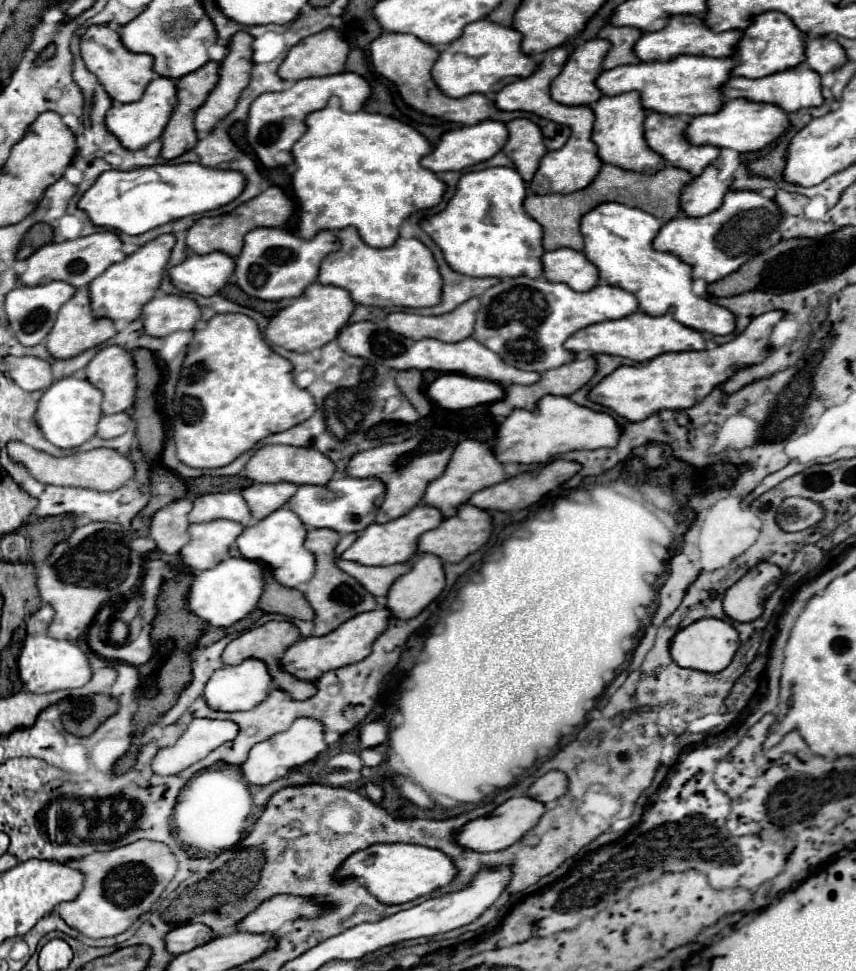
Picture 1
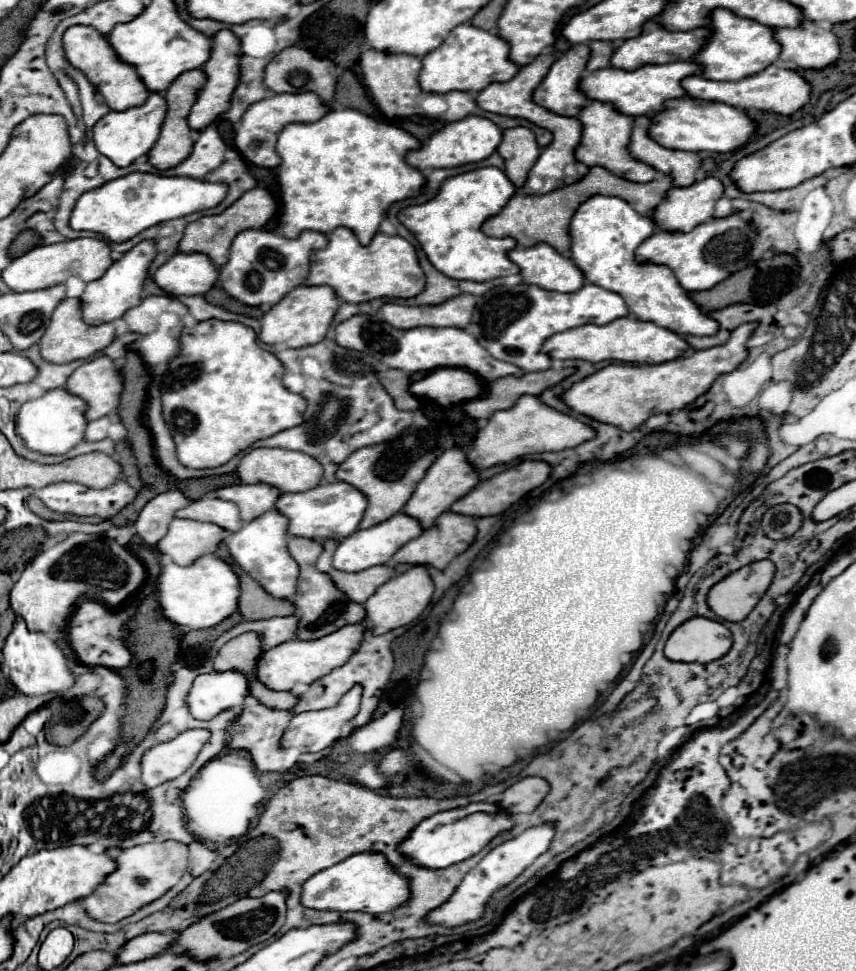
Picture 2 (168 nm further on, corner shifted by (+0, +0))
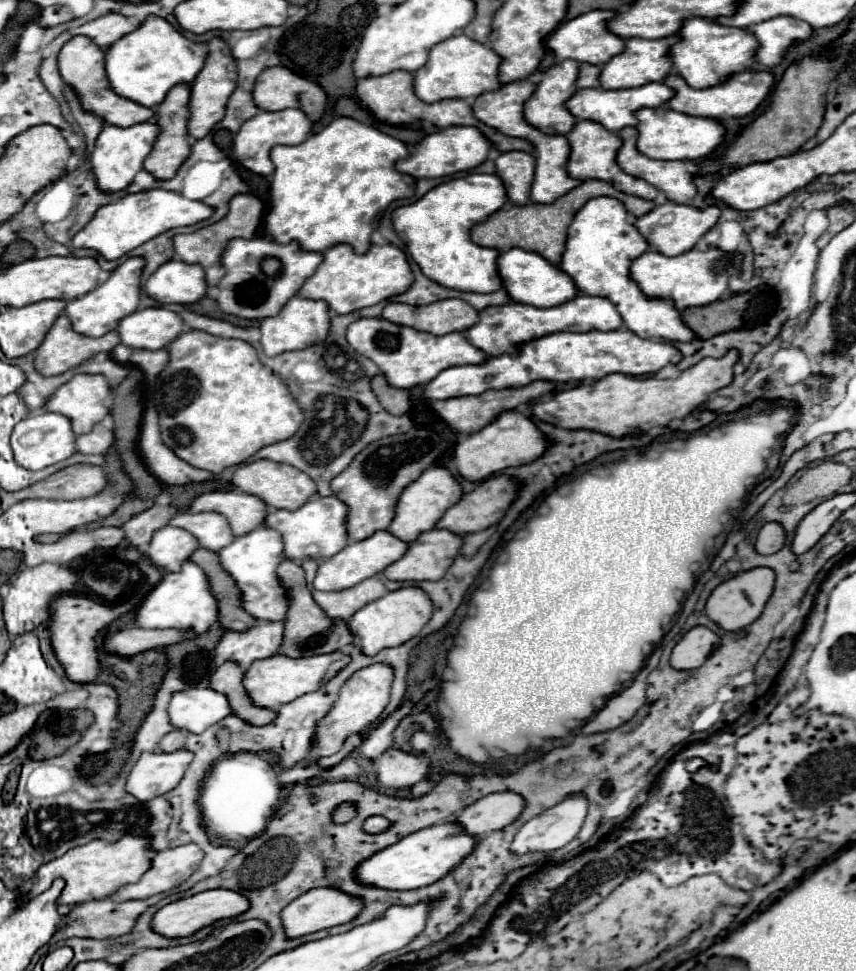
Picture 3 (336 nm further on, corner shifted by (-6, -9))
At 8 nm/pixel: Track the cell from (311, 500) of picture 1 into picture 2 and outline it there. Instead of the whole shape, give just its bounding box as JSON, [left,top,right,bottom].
[276,482,366,542]

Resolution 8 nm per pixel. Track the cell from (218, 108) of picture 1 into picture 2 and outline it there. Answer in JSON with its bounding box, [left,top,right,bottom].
[188,30,240,130]

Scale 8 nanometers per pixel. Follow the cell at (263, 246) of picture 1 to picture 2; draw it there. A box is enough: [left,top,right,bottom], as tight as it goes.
[218,230,328,306]

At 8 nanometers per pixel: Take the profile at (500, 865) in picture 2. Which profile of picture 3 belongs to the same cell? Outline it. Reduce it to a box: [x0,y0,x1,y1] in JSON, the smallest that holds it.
[510,795,588,855]

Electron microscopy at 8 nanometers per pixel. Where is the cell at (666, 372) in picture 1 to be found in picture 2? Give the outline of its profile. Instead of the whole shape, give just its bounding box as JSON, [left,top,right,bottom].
[560,326,752,430]

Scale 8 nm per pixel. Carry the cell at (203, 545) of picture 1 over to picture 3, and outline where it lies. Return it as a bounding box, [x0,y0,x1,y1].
[144,525,198,573]

